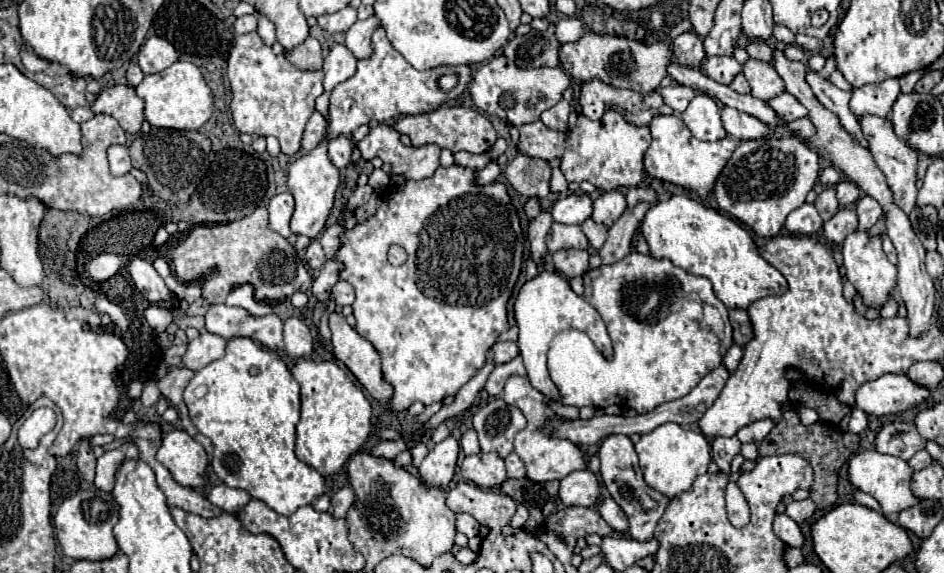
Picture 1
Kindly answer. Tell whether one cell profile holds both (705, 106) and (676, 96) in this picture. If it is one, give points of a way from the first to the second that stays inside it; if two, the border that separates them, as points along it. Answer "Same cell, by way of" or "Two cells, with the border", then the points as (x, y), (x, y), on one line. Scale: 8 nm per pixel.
Two cells, with the border (680, 114), (683, 114), (685, 112), (685, 109), (687, 109), (689, 103), (691, 102), (691, 99), (695, 97), (696, 93)

